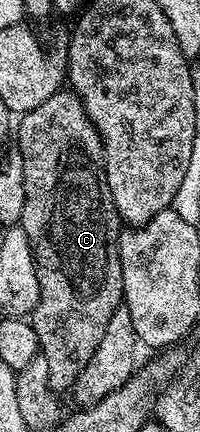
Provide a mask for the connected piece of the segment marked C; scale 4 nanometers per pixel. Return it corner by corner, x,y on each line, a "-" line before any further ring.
69,89
58,91
44,105
36,105
16,123
16,149
24,157
24,213
20,226
30,242
36,265
40,297
32,312
40,358
48,361
50,390
69,392
84,365
92,361
96,345
104,338
104,329
112,313
123,306
122,274
118,236
120,220
106,180
106,162
102,136
92,125
81,99

